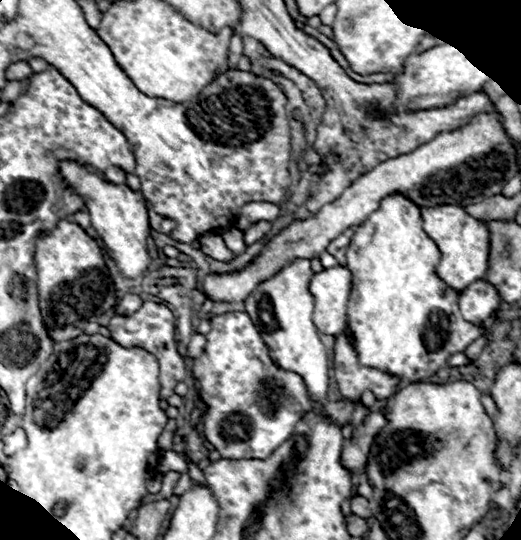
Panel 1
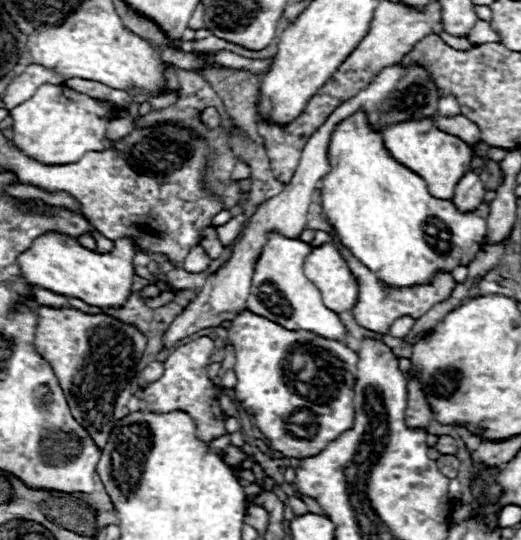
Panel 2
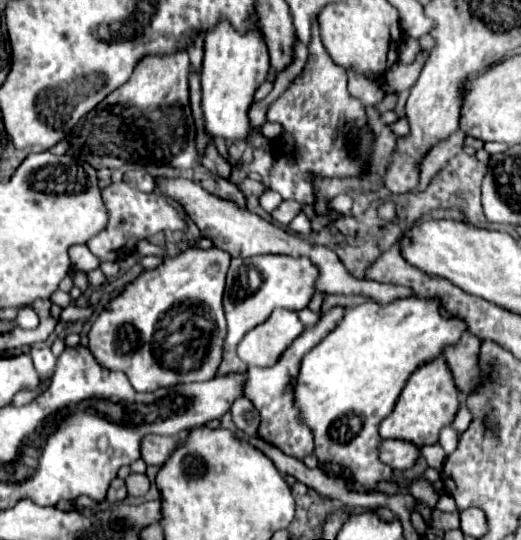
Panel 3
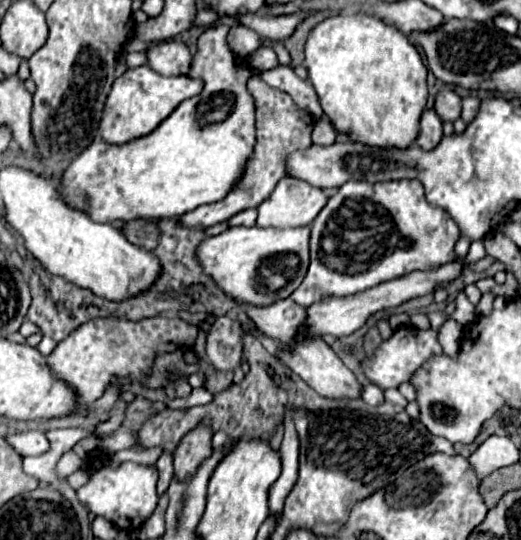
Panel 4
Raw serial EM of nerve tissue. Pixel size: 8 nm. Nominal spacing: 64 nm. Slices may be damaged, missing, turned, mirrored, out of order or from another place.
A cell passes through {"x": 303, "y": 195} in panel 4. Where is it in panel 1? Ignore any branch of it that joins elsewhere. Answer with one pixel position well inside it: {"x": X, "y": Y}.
{"x": 332, "y": 288}

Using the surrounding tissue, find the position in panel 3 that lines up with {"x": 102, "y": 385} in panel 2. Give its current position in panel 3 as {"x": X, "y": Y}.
{"x": 122, "y": 138}

